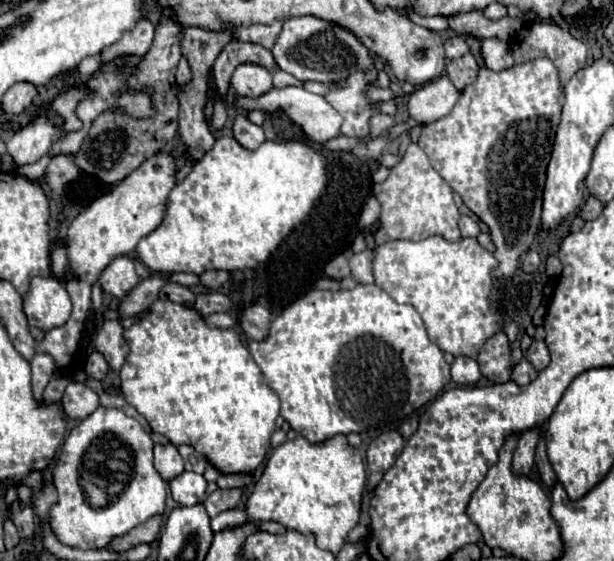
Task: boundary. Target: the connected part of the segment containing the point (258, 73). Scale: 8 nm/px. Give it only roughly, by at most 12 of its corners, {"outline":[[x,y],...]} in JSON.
{"outline":[[240,64],[230,86],[242,96],[272,88],[272,72],[260,64]]}

